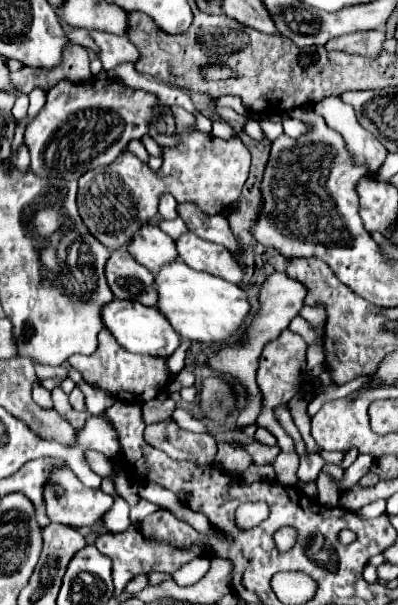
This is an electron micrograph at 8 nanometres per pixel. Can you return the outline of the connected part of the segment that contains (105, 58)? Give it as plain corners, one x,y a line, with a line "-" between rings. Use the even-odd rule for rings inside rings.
90,31
94,41
100,45
100,61
106,71
122,65
122,63
136,63
138,61
138,49
130,43
128,37
116,37
110,33
98,33

